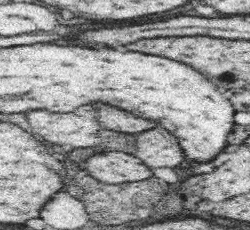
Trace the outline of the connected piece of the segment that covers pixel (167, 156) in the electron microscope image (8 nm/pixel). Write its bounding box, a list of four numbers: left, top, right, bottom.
[136,128,187,169]

